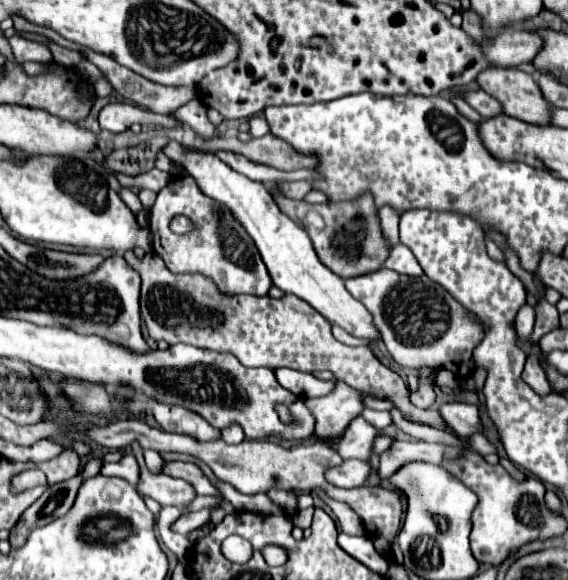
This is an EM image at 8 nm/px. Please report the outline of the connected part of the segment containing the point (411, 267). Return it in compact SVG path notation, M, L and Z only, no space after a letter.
M404 245L394 247L394 253L388 255L388 261L384 263L388 269L394 269L396 273L404 275L422 275L422 267L418 265L416 257L410 257L410 251Z

